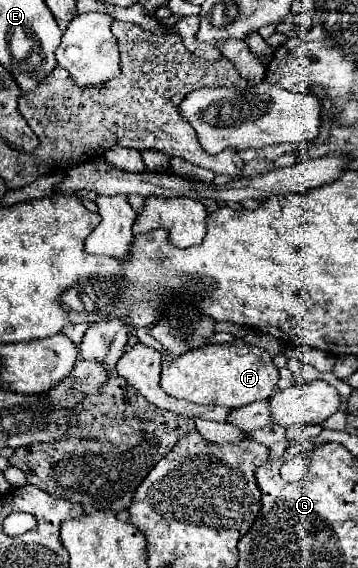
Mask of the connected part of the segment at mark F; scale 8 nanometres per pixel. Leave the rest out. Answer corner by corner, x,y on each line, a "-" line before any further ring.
241,339
187,350
173,362
163,364
161,370
161,388
169,396
195,404
217,404
227,408
241,408
251,402
271,398
277,388
277,380
279,370
273,364
273,358
263,348
246,344

